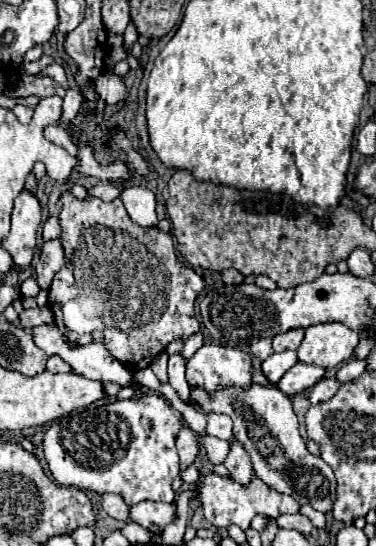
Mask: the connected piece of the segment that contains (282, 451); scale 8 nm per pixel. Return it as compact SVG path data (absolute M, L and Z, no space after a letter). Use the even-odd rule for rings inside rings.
M252 383L248 391L244 389L224 389L216 397L192 389L190 403L196 405L202 413L226 413L234 421L234 437L248 451L254 473L278 493L294 497L300 505L310 503L316 511L332 511L332 501L336 499L336 479L332 469L324 463L322 457L308 453L304 439L298 433L298 419L292 411L288 395L276 387L262 387Z

